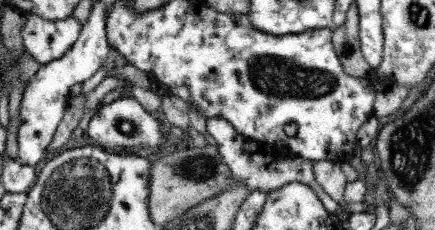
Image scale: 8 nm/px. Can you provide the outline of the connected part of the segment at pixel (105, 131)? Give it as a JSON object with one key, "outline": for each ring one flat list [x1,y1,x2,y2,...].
{"outline":[[120,97,112,103,102,105,90,118,88,125,88,136,91,145,100,145,106,151,120,154,126,147,134,148,143,146,144,149,156,147,164,140,158,121,152,117,151,112,146,110,143,105,130,97]]}

